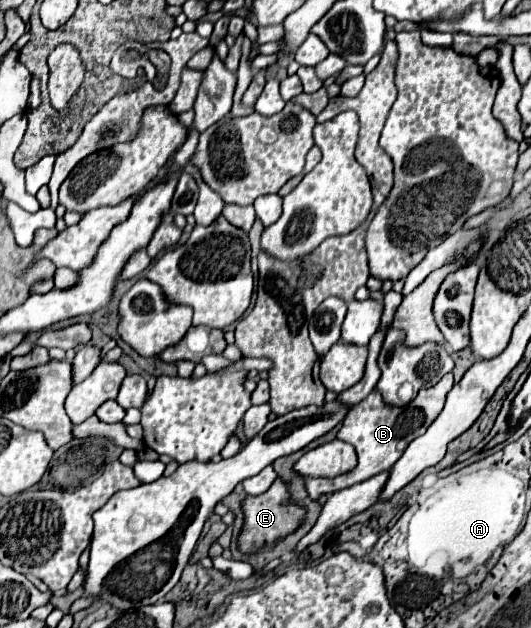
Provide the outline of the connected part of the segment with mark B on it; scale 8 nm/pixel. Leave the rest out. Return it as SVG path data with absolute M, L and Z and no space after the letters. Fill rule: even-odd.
M449 372L433 388L419 390L417 398L413 402L409 402L407 406L401 406L401 408L385 406L381 402L381 394L377 394L377 390L373 390L369 394L369 398L365 398L365 402L361 402L361 406L355 406L347 412L343 426L337 432L337 438L343 438L347 444L351 444L355 448L357 458L359 458L357 468L351 470L349 474L343 474L341 478L335 478L335 480L307 480L309 496L313 500L317 500L319 494L331 494L331 492L349 488L357 482L363 482L375 474L391 470L393 464L403 456L409 442L415 440L417 436L425 434L429 424L439 416L451 388L453 388L453 374Z

